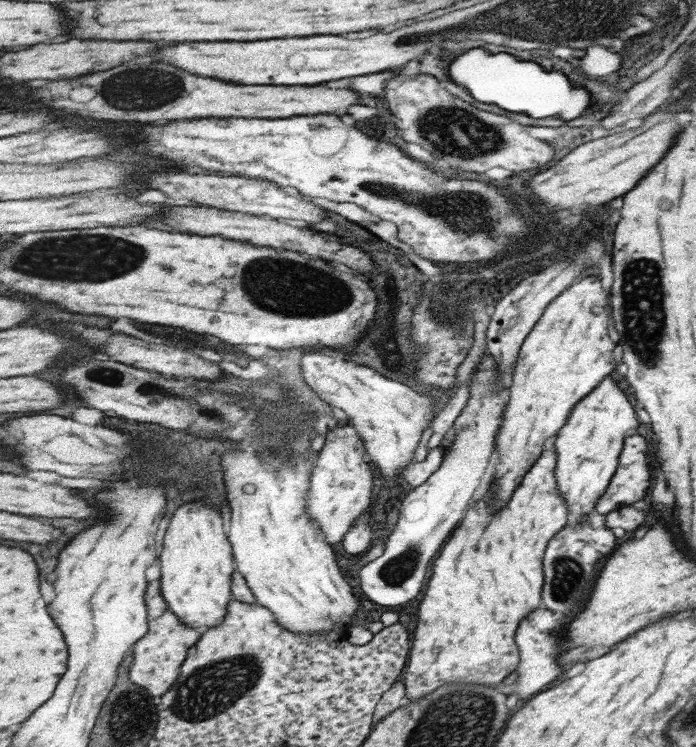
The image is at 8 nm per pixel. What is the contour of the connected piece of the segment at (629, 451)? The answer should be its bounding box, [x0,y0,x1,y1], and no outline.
[597,436,649,515]

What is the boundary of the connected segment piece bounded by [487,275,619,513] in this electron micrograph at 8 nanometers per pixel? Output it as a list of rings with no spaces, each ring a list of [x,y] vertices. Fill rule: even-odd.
[[[595,275],[580,278],[546,307],[543,316],[523,342],[519,360],[509,382],[511,399],[505,408],[505,421],[499,431],[499,445],[496,448],[499,462],[494,467],[494,479],[487,483],[487,488],[496,485],[492,493],[493,506],[497,513],[501,513],[509,504],[526,475],[546,452],[545,444],[561,432],[575,406],[597,389],[605,378],[615,374],[617,363],[613,360],[613,350],[619,347],[619,344],[613,343],[607,332],[609,315],[612,314],[609,306],[611,304],[607,300],[607,292],[603,288],[601,278]]]

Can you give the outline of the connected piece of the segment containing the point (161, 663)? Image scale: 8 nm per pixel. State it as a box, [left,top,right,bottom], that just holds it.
[130,579,203,699]

